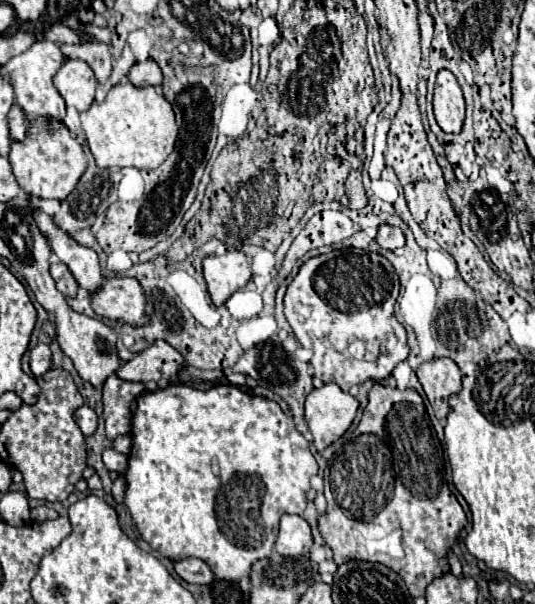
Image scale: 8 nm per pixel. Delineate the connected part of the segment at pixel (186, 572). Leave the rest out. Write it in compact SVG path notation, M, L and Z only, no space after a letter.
M181 559L175 563L175 571L187 583L209 585L215 579L213 571L209 569L209 565L203 559Z

